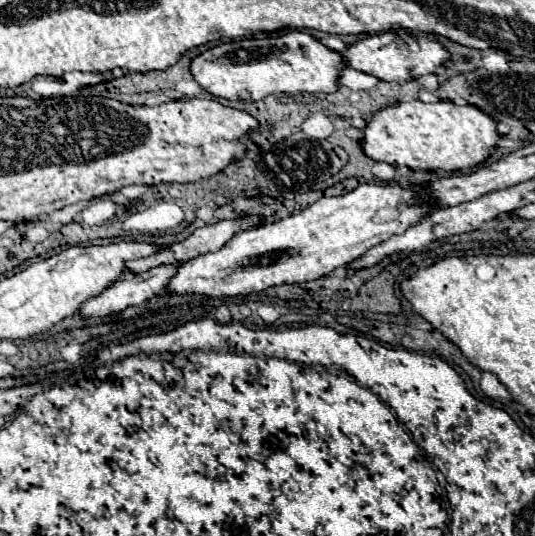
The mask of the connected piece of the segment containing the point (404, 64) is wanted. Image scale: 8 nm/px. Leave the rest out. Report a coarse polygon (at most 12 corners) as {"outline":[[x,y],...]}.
{"outline":[[371,34],[341,54],[379,80],[433,74],[447,50],[425,34]]}

